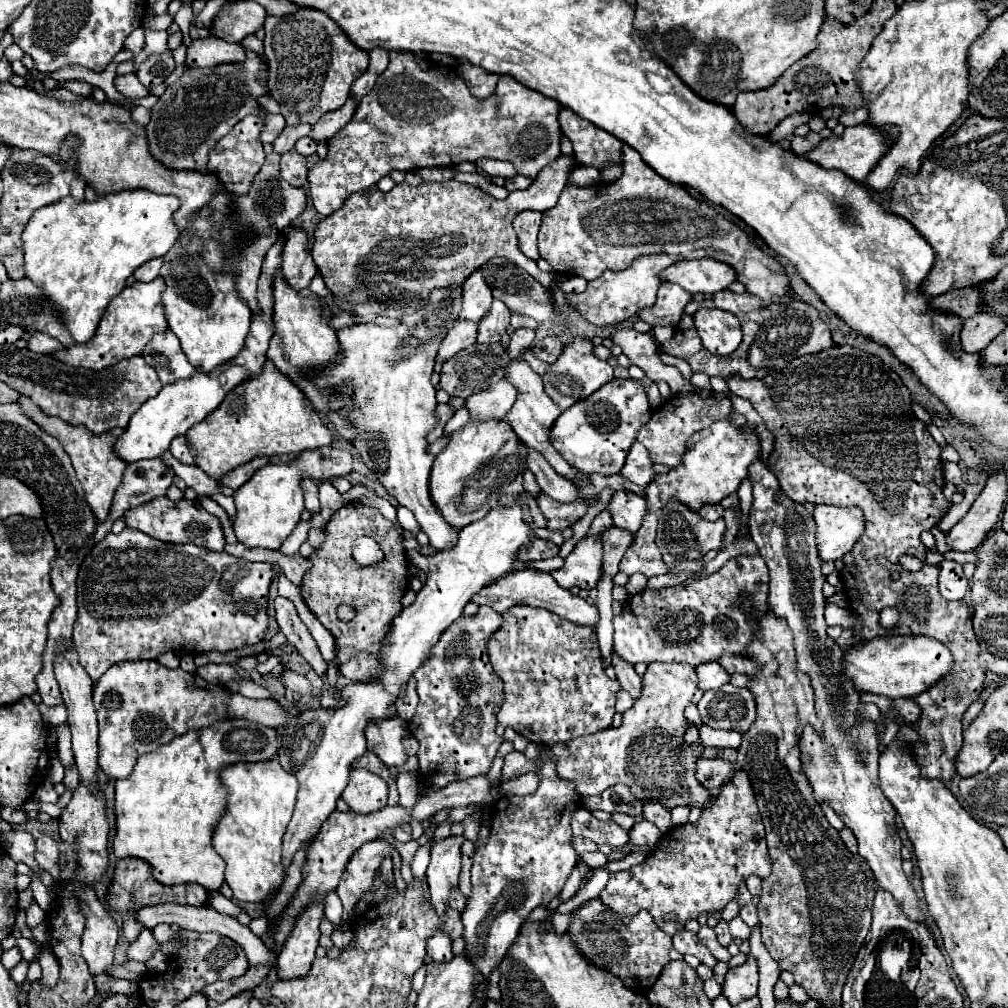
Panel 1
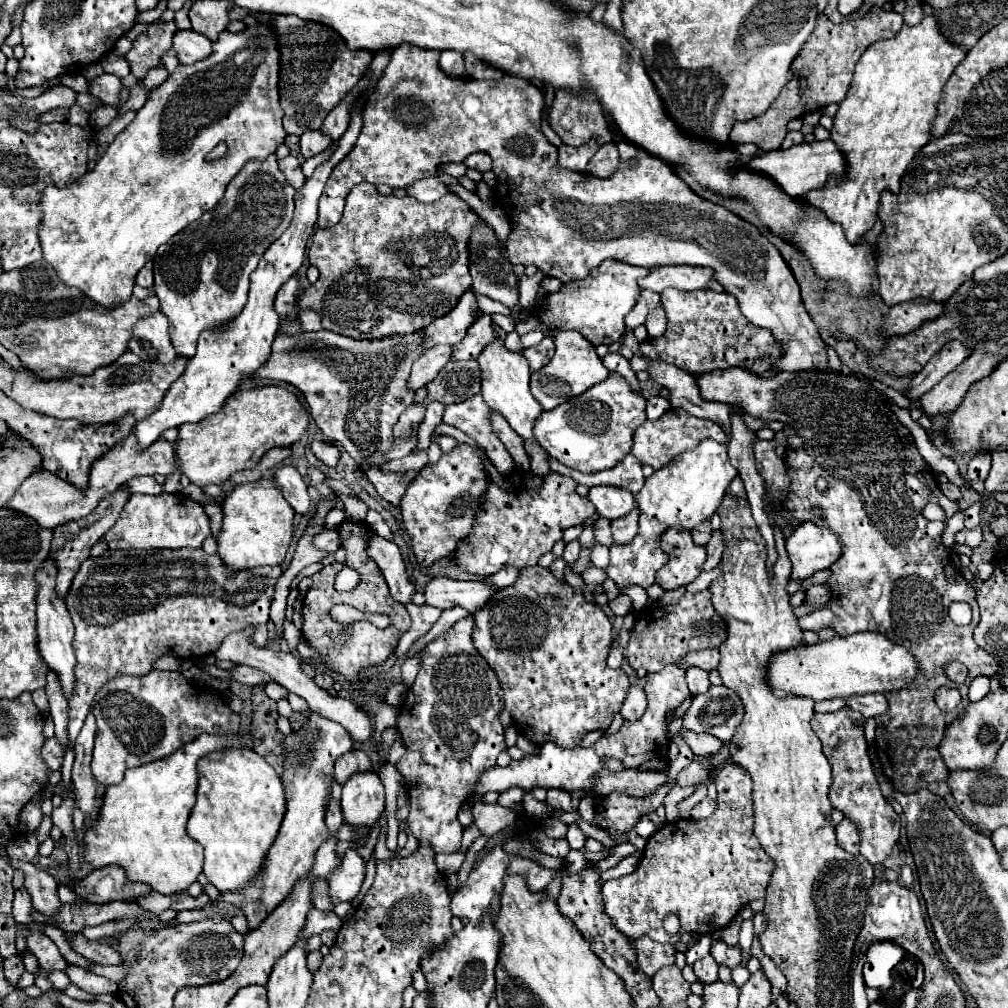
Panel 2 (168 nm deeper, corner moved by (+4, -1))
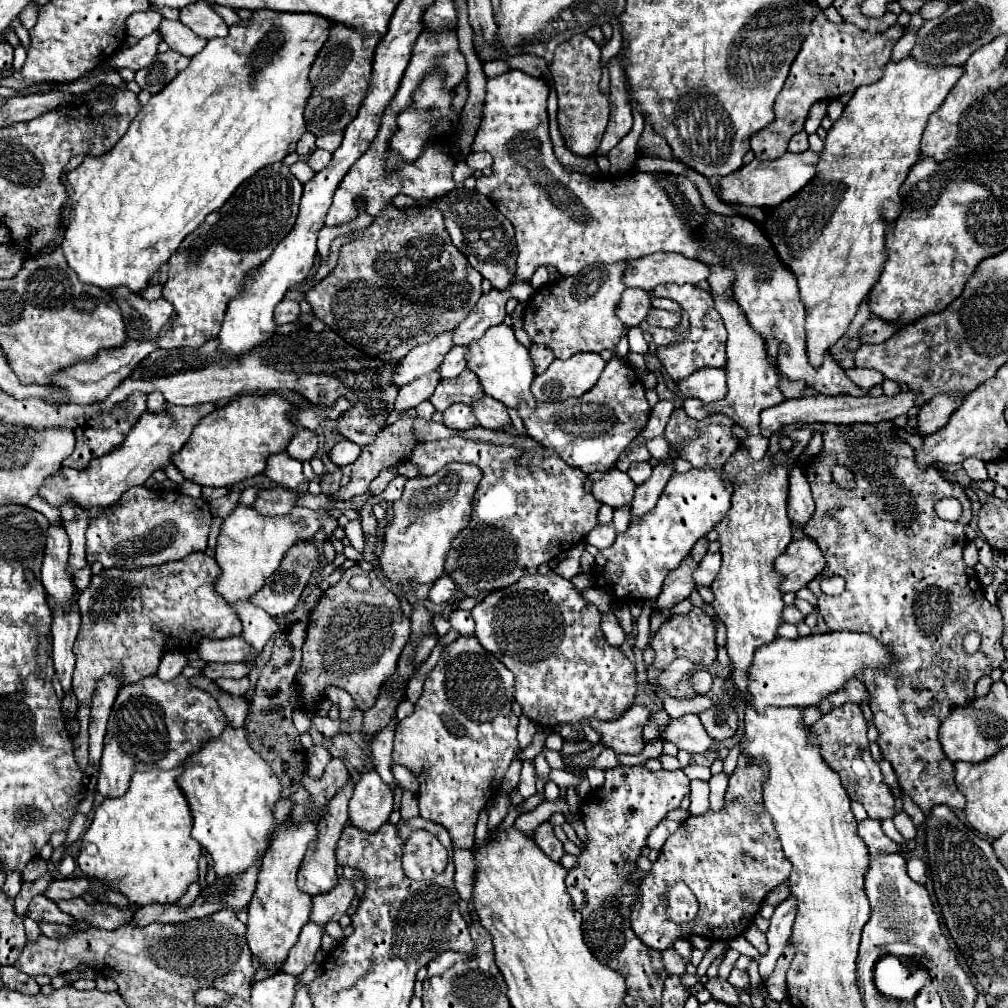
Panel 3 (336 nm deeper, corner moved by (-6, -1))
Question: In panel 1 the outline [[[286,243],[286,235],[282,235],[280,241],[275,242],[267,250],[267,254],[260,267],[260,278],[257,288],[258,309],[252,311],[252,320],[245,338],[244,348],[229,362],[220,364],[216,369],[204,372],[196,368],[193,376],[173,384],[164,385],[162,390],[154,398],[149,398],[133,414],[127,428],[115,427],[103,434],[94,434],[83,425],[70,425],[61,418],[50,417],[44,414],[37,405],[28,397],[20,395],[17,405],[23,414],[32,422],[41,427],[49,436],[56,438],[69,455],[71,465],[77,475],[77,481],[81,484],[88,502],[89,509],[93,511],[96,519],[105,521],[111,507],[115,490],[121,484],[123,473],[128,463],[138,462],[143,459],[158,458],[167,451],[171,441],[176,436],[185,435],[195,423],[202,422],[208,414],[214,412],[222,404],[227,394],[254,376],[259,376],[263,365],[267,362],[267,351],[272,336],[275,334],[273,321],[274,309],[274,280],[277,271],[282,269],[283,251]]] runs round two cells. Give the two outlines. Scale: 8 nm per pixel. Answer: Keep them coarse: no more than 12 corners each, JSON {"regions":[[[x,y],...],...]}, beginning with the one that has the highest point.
{"regions":[[[286,235],[260,267],[258,309],[229,362],[164,385],[115,444],[127,463],[158,458],[267,362],[274,280]],[[20,395],[25,416],[58,440],[89,509],[105,521],[128,464],[124,429],[94,434],[44,414]]]}

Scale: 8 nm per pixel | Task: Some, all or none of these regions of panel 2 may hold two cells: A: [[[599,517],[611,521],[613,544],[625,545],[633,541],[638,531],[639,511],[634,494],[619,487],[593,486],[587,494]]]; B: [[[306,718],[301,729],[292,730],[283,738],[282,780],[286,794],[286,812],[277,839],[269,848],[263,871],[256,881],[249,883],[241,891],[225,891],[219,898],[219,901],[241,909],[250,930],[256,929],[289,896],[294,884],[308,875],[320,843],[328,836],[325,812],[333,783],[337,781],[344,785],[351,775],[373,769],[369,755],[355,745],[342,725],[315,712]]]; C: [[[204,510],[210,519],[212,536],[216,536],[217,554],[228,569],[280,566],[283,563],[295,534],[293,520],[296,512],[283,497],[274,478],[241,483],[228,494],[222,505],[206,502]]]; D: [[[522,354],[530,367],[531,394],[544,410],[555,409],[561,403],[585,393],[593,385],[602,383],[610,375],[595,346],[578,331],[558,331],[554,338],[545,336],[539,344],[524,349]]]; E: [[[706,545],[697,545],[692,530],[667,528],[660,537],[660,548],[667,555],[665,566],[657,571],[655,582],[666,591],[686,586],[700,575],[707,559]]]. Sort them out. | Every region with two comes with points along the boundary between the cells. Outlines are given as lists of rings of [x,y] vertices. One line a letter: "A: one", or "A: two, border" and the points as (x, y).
A: two, border (635, 507), (627, 514), (611, 521)
B: two, border (355, 745), (333, 764), (333, 778), (335, 781)
C: two, border (222, 505), (222, 524), (218, 536)
D: two, border (554, 338), (555, 349), (552, 356), (542, 367), (531, 373)
E: one

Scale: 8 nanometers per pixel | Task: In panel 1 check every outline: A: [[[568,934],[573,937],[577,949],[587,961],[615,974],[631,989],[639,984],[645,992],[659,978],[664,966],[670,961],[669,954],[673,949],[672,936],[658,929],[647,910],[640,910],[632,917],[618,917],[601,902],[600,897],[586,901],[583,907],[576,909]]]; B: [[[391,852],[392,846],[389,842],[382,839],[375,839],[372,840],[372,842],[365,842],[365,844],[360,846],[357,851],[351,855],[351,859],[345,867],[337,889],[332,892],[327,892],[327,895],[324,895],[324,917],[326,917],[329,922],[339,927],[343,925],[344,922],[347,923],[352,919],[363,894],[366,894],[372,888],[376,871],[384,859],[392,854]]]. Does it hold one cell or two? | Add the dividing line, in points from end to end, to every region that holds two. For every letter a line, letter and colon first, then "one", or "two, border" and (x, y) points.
A: one
B: two, border (335, 891), (342, 905), (341, 918), (343, 922)

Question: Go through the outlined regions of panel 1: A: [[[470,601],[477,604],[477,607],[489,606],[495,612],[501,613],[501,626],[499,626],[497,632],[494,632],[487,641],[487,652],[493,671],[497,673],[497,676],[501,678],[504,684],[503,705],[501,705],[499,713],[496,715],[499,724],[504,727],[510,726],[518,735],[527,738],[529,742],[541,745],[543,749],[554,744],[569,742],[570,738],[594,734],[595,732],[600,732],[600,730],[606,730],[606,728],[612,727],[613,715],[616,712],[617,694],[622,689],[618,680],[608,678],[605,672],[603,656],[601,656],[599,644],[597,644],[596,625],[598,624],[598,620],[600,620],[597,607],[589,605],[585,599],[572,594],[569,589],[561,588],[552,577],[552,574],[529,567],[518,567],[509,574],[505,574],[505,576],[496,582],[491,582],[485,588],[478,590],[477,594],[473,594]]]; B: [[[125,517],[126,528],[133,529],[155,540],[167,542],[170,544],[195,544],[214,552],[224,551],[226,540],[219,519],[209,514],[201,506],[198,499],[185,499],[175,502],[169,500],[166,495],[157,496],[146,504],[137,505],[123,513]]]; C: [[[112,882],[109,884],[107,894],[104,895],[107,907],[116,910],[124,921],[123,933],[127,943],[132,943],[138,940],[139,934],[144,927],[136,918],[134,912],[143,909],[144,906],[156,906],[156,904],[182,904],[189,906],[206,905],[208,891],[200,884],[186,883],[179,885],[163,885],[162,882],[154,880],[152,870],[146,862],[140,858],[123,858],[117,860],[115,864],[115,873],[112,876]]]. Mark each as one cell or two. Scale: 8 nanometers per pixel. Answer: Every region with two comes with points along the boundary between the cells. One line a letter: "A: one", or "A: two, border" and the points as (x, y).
A: two, border (501, 613), (512, 605), (527, 604), (549, 609), (574, 623), (595, 625)
B: one
C: one

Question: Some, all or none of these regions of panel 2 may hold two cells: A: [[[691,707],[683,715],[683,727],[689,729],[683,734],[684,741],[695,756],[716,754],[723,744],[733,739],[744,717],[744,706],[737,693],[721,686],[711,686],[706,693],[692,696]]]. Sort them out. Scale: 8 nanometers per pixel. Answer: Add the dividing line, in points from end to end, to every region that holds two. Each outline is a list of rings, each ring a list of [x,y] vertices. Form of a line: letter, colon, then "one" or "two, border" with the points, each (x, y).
A: two, border (688, 731), (708, 733), (724, 743)

